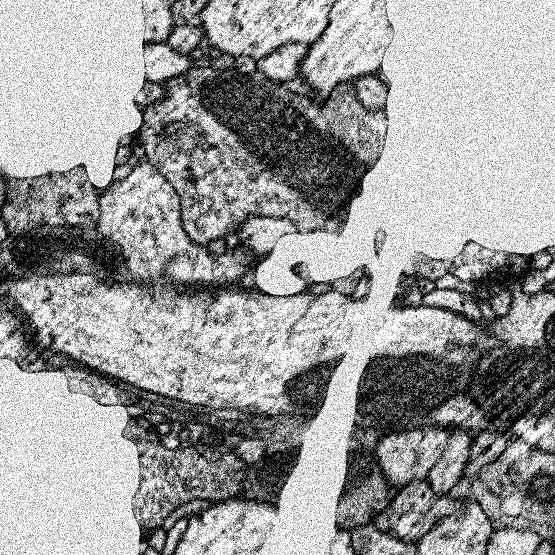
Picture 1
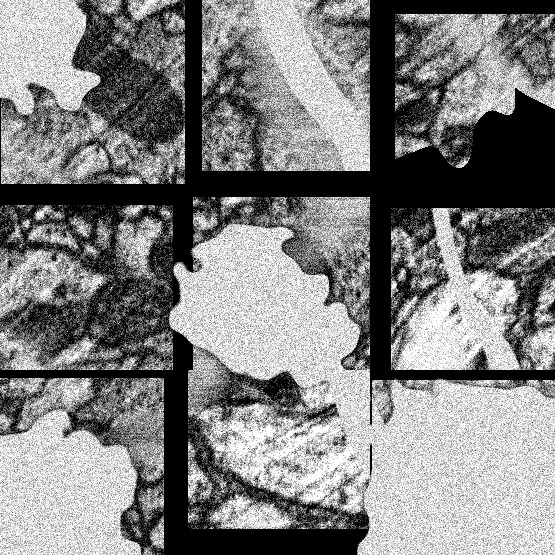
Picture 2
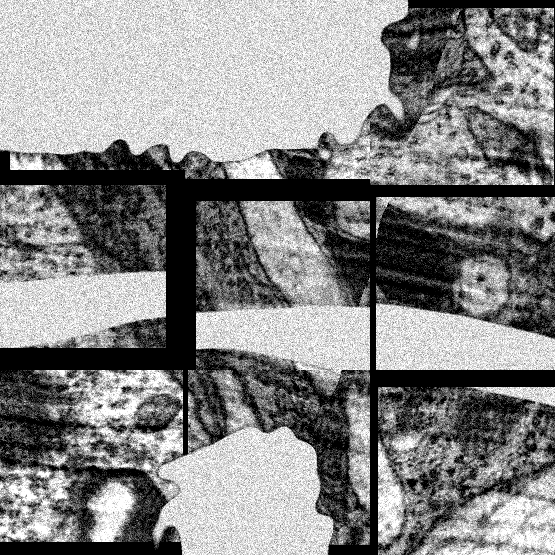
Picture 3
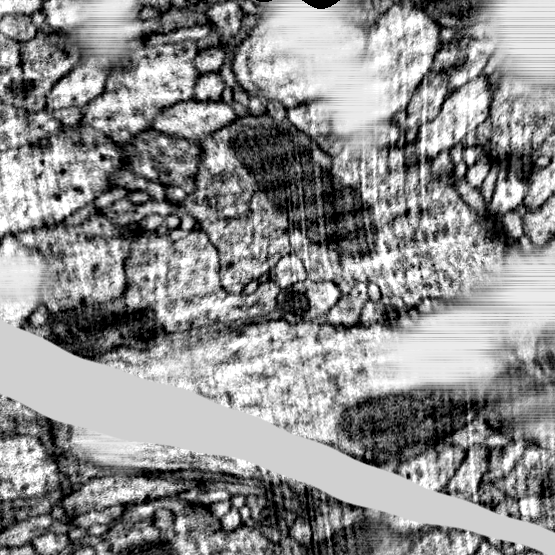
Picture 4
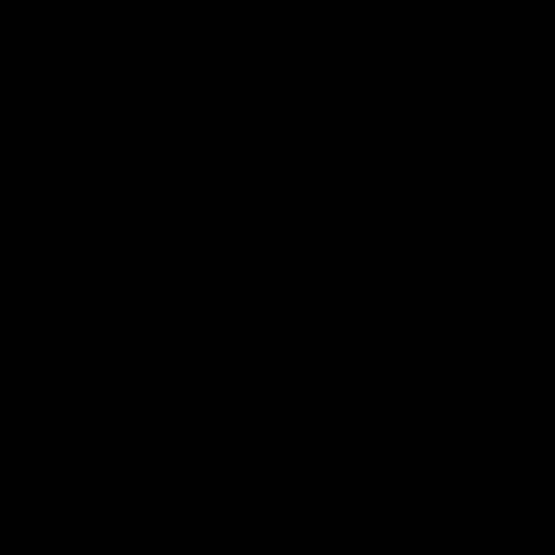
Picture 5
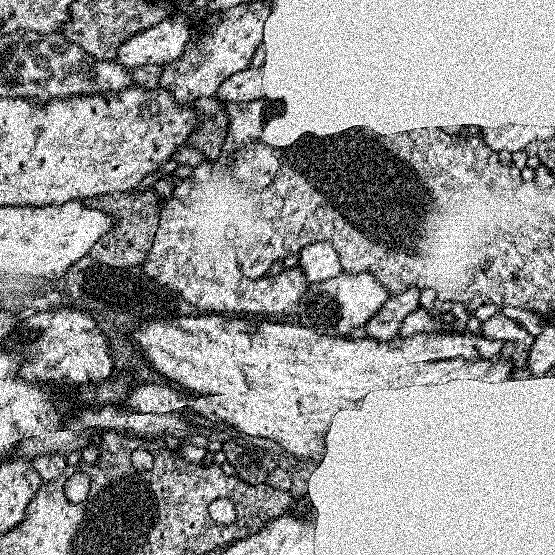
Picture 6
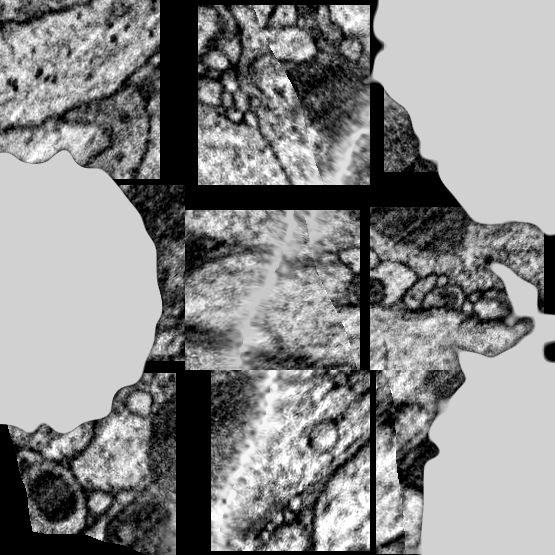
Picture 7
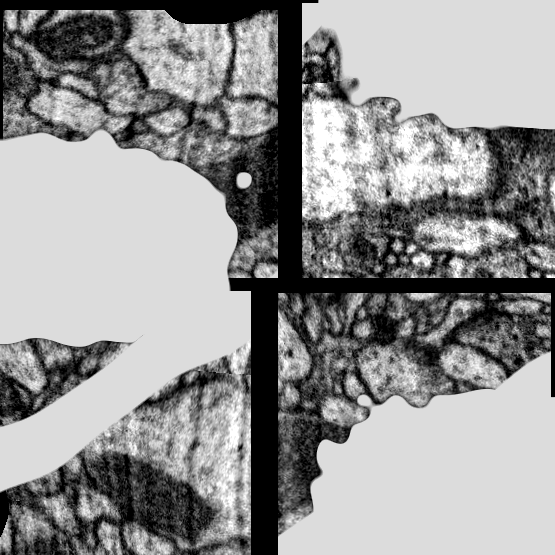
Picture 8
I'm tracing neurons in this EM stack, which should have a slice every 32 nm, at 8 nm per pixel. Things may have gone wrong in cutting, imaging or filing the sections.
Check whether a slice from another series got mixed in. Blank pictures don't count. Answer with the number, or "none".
3

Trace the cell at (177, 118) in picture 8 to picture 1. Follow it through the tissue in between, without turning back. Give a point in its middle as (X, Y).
(372, 94)

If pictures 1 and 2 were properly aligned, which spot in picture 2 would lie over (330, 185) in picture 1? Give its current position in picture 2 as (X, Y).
(131, 103)

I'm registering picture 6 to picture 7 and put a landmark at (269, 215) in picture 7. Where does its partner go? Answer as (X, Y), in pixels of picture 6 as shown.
(233, 279)

